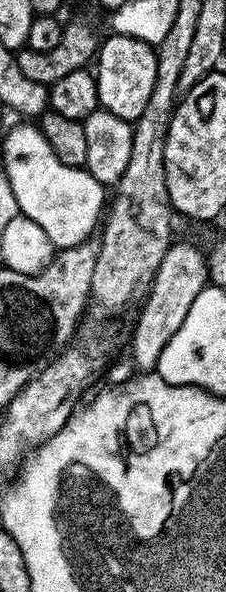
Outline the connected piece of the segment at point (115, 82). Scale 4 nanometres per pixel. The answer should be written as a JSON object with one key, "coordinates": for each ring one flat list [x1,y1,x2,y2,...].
{"coordinates":[[110,34,101,41,96,57,96,79,98,102,105,111,116,114,116,118,135,121,144,114,148,98,152,98,152,86,156,86,157,51,151,45,136,38]]}

